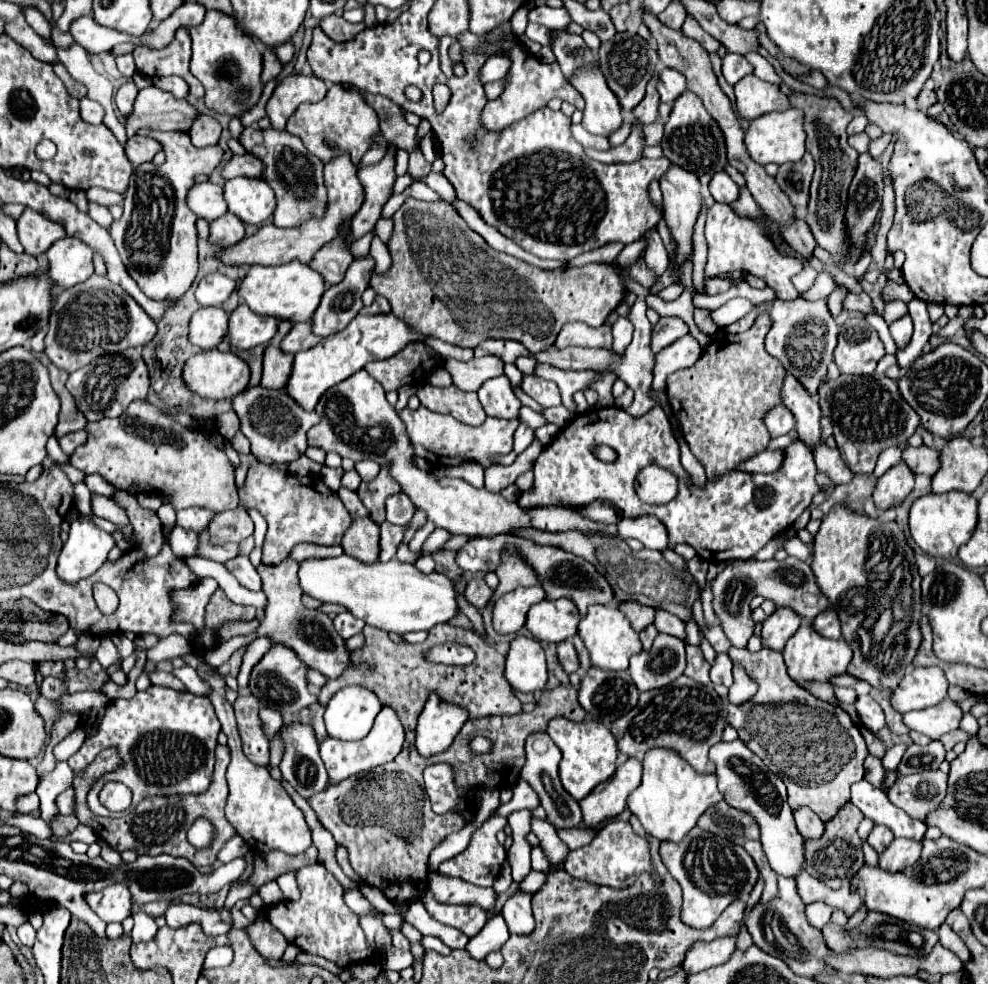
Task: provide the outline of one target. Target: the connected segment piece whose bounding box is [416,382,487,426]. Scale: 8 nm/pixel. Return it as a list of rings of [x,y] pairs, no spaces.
[[[426,382],[418,386],[416,396],[428,410],[450,414],[456,420],[472,426],[479,426],[487,418],[482,404],[478,402],[476,392],[462,392],[454,386],[436,388]]]

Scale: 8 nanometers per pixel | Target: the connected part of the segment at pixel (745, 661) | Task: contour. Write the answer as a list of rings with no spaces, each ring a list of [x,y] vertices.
[[[730,648],[728,656],[732,662],[742,664],[760,684],[748,702],[728,706],[728,724],[736,728],[740,740],[786,784],[790,808],[808,806],[822,820],[830,820],[838,808],[850,802],[850,786],[864,778],[868,748],[860,730],[844,710],[832,704],[830,710],[826,710],[826,702],[798,688],[798,684],[790,680],[780,652],[764,648],[752,654]]]

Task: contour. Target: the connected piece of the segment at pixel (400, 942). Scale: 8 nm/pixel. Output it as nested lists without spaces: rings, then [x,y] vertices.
[[[388,929],[392,938],[392,945],[404,951],[411,950],[410,941],[404,936],[401,931]]]

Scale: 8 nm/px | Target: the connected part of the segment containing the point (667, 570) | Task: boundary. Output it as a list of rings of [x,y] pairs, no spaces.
[[[534,528],[534,530],[526,530],[526,532],[522,530],[522,538],[524,536],[534,540],[536,544],[548,544],[548,546],[562,548],[562,550],[572,552],[572,554],[588,560],[590,564],[594,564],[598,568],[598,572],[602,572],[602,576],[606,576],[606,580],[610,582],[618,604],[626,602],[626,600],[636,600],[640,604],[652,606],[652,608],[662,608],[662,610],[678,616],[684,622],[688,622],[692,618],[692,604],[698,600],[700,588],[688,570],[678,570],[676,566],[666,562],[662,552],[646,550],[646,548],[636,552],[622,538],[586,536],[580,532],[552,534],[552,532]]]

